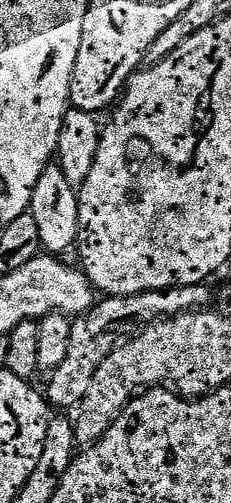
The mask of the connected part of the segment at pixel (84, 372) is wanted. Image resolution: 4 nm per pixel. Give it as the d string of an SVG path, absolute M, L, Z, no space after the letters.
M170 291L142 292L136 296L108 296L100 299L90 312L78 317L71 329L69 354L58 370L49 376L50 403L78 409L85 394L89 394L89 386L93 386L93 376L97 370L101 370L101 362L105 362L105 358L109 358L109 354L113 354L113 350L120 344L126 344L132 336L138 336L150 324L172 315L171 296Z

